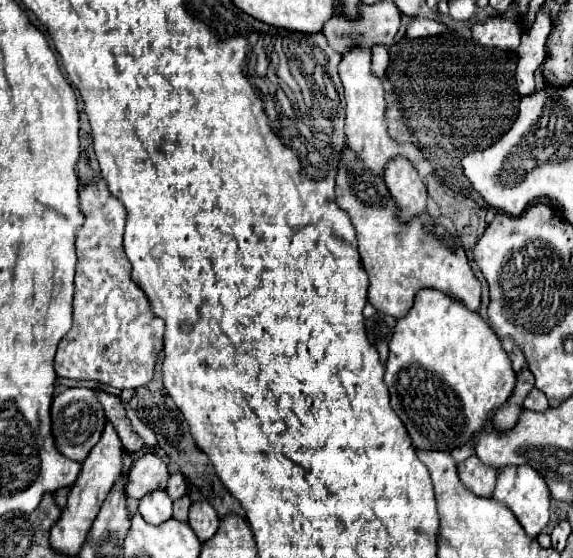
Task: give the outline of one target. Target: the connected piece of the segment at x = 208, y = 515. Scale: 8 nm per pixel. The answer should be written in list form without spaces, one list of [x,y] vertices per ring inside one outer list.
[[[195,502],[189,510],[189,526],[193,528],[201,542],[215,536],[219,522],[221,520],[209,502]]]

